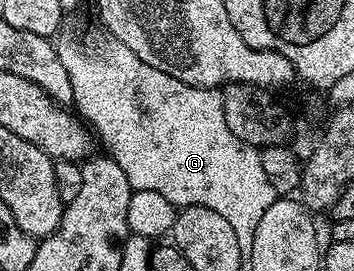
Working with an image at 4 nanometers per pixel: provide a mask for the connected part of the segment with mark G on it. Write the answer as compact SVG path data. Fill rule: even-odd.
M103 29L88 30L85 34L79 34L76 30L66 30L55 39L54 45L58 52L58 60L62 60L62 64L66 68L66 76L70 76L70 88L74 88L75 113L80 115L83 121L91 127L99 145L101 142L108 149L105 150L107 157L115 160L118 168L122 168L122 172L126 172L126 180L130 180L133 191L158 192L158 196L166 196L166 200L173 202L177 208L201 206L218 212L218 216L230 220L230 228L234 228L234 236L238 236L238 248L241 255L248 255L254 244L254 228L258 228L258 220L262 220L266 208L270 208L270 204L276 202L278 193L274 185L270 184L270 180L267 179L265 169L262 168L261 151L255 146L238 140L238 136L234 136L234 132L230 132L230 127L226 124L223 93L216 88L182 84L182 80L174 80L174 76L166 76L166 72L158 72L158 68L150 68L150 64L138 60L138 56L134 56L134 52L130 52L130 48L126 48L126 44L122 44Z

